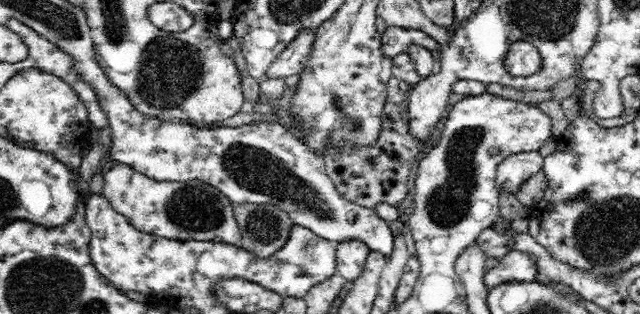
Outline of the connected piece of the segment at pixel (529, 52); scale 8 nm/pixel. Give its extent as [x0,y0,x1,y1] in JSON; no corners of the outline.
[504,41,542,77]

